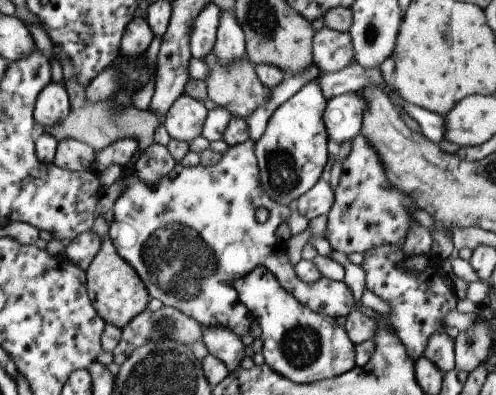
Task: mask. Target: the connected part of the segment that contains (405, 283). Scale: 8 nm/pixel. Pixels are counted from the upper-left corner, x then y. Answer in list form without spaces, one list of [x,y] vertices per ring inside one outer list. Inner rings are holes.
[[[377,246],[364,253],[359,266],[365,272],[365,287],[389,304],[389,325],[403,344],[407,357],[415,361],[422,355],[427,338],[431,337],[433,332],[443,330],[441,318],[448,311],[455,310],[458,299],[441,274],[434,275],[429,268],[422,272],[402,271],[398,264],[408,257],[409,255],[403,254],[401,248]]]

